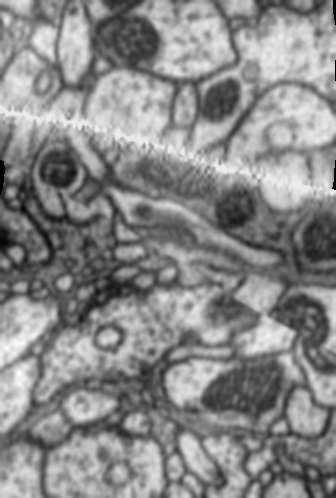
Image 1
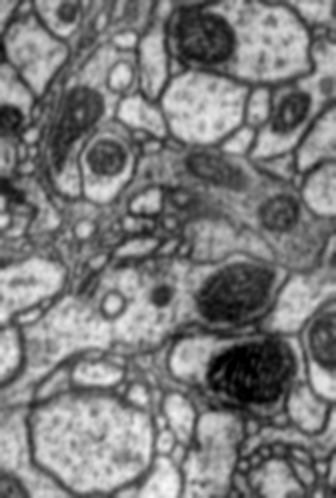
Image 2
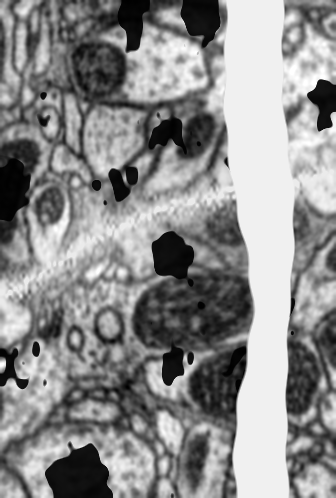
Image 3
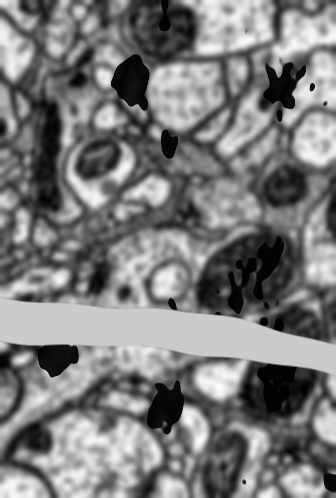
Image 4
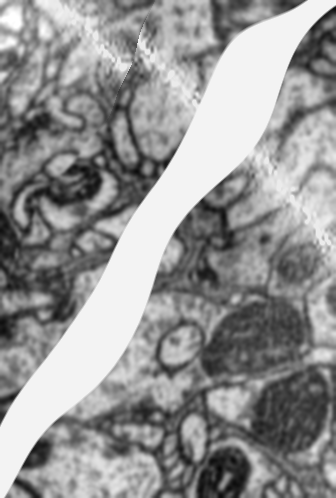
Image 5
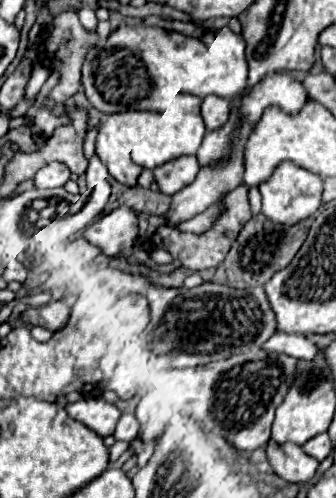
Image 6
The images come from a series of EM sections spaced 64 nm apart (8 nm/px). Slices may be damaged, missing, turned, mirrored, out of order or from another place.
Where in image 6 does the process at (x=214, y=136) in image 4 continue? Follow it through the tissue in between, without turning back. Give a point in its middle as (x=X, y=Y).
(x=175, y=175)

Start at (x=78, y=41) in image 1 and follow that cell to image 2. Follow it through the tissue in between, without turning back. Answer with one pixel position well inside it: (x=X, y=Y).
(x=153, y=55)

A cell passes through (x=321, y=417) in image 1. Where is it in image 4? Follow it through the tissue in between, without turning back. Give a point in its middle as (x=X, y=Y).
(x=335, y=428)

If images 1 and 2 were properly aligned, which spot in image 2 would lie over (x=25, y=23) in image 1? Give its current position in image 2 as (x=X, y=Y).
(x=108, y=14)

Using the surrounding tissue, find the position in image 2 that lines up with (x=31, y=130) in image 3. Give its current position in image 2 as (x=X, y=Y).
(x=97, y=82)

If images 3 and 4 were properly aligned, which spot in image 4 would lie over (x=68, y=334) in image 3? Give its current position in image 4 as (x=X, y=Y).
(x=113, y=288)

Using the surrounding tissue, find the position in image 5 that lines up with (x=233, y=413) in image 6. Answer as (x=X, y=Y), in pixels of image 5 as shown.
(x=290, y=432)

